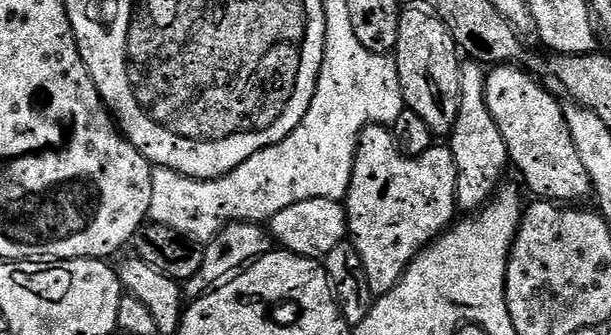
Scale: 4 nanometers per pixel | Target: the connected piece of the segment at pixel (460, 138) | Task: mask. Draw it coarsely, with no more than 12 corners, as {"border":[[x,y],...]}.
{"border":[[467,62],[449,137],[458,211],[486,208],[509,172],[487,72]]}

